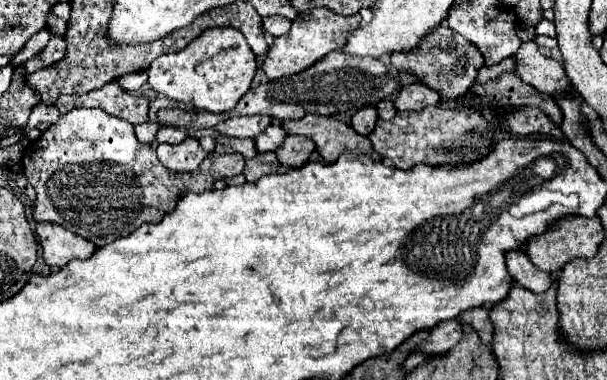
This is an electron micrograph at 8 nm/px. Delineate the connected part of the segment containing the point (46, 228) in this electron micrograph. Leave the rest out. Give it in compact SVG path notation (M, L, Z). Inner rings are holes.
M35 224L35 234L43 246L43 258L49 266L63 268L69 260L85 260L91 258L91 254L95 252L95 244L65 230L61 224Z

